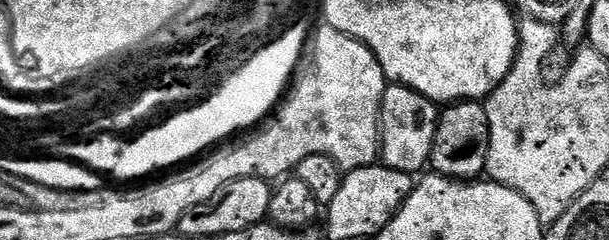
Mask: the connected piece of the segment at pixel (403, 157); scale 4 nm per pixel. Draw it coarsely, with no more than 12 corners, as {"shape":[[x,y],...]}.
{"shape":[[402,84],[381,99],[380,163],[426,171],[438,105]]}

